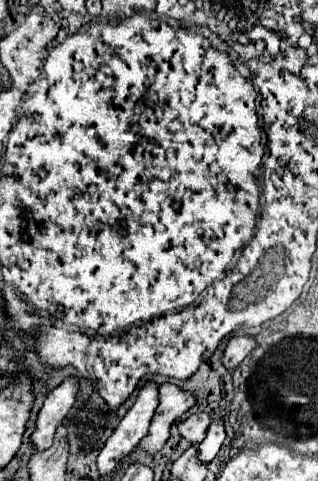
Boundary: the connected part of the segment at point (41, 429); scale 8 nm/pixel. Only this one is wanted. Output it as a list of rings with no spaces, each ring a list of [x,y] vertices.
[[[67,378],[55,390],[51,390],[37,414],[35,430],[31,434],[31,444],[35,452],[43,452],[53,444],[53,434],[63,422],[65,414],[73,408],[77,398],[77,380]]]

